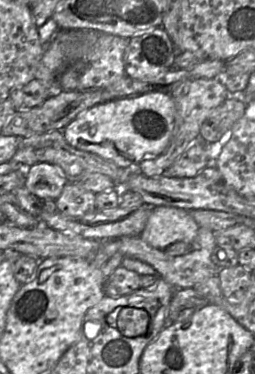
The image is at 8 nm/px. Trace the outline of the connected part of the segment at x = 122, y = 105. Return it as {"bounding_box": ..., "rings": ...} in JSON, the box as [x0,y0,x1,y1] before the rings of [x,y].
{"bounding_box":[60,92,176,167],"rings":[[[147,92],[97,104],[79,113],[60,131],[74,148],[96,154],[119,167],[129,167],[158,156],[167,148],[175,115],[176,105],[170,93]]]}

